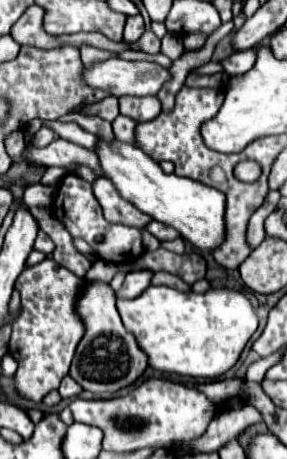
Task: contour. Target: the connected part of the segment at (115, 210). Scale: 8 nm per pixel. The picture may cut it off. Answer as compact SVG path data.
M98 177L92 183L94 197L102 205L106 219L112 221L112 223L122 223L122 225L138 227L138 229L148 225L152 221L152 217L138 211L132 203L126 203L126 199L122 199L108 181L110 179L106 179L106 177Z

